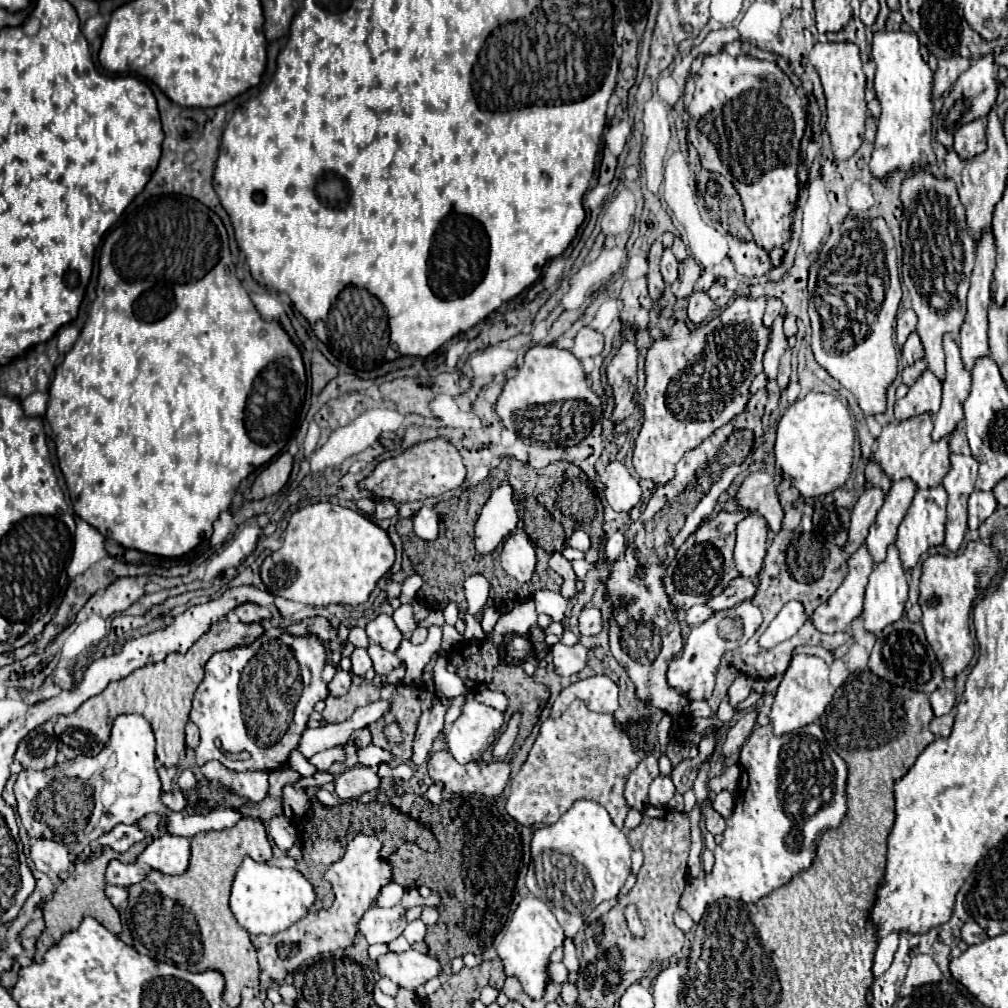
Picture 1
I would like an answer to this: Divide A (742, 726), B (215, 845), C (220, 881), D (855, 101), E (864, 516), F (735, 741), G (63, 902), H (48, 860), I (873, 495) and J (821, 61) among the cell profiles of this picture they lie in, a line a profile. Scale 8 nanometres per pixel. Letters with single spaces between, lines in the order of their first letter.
A F
B C
D J
E I
G
H

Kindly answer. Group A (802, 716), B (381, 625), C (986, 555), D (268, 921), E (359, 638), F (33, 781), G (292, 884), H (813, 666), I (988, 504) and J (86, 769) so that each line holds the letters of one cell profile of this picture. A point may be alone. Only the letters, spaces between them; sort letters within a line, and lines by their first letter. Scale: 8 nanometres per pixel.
A H
B
C
D G
E
F J
I

